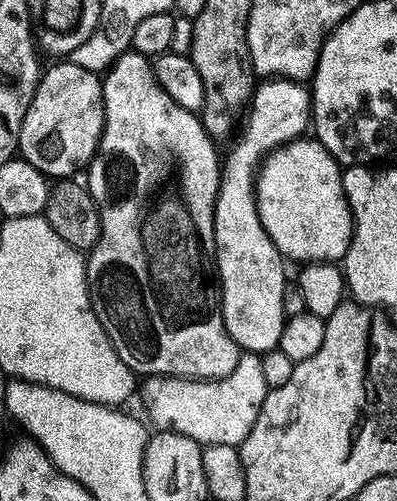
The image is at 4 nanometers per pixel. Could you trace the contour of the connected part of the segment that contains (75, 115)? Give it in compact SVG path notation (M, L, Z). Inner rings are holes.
M58 60L55 66L41 71L38 87L28 104L28 112L24 116L24 124L20 128L17 153L32 168L50 180L70 180L77 170L85 171L94 153L98 150L98 141L102 135L104 104L102 103L102 82L99 75L93 74L88 68L80 68L80 64L69 60Z

